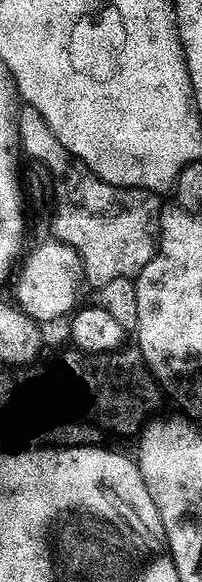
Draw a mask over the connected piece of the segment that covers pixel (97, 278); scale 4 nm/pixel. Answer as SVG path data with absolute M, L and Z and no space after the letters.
M22 104L17 111L17 139L22 154L30 157L30 162L36 163L40 168L46 169L51 178L51 202L53 201L53 218L49 221L49 229L56 240L67 247L71 247L79 255L83 277L86 282L94 285L94 290L100 291L111 279L120 277L136 278L151 258L157 255L157 243L161 231L161 211L163 201L158 194L149 189L124 189L118 185L107 183L99 179L77 157L72 157L55 139L51 127L35 111L35 107Z

